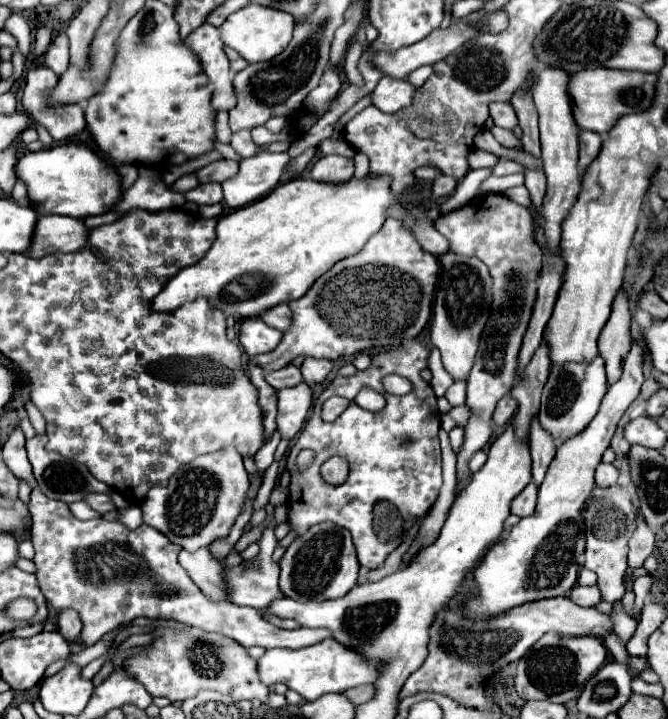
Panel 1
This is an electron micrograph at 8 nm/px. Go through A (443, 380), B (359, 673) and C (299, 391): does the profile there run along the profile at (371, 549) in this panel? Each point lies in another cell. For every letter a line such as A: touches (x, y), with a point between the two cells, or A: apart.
A: touches (433, 390)
B: apart
C: touches (305, 420)

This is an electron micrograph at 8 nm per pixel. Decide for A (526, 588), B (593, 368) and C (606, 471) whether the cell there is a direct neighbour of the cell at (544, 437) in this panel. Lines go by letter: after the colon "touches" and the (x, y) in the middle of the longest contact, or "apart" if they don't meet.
A: touches (549, 466)
B: touches (547, 430)
C: apart

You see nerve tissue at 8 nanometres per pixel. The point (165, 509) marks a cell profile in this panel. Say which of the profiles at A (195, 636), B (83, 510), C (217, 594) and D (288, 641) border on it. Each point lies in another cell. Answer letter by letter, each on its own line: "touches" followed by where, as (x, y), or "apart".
A: apart
B: apart
C: touches (195, 550)
D: touches (163, 534)

